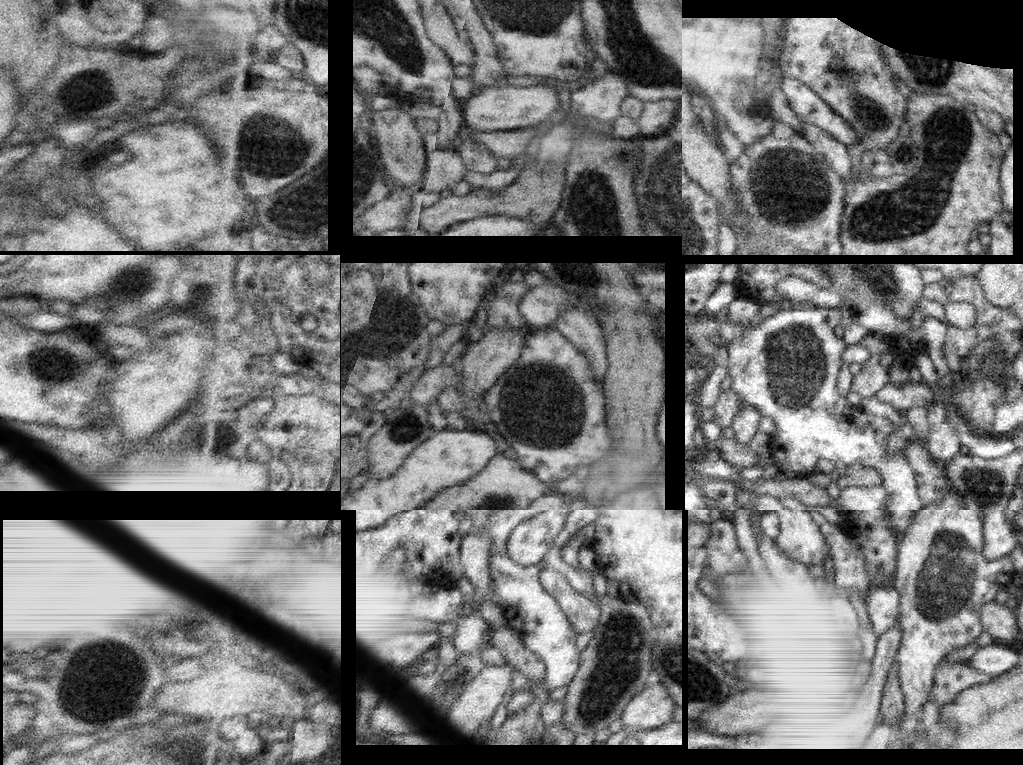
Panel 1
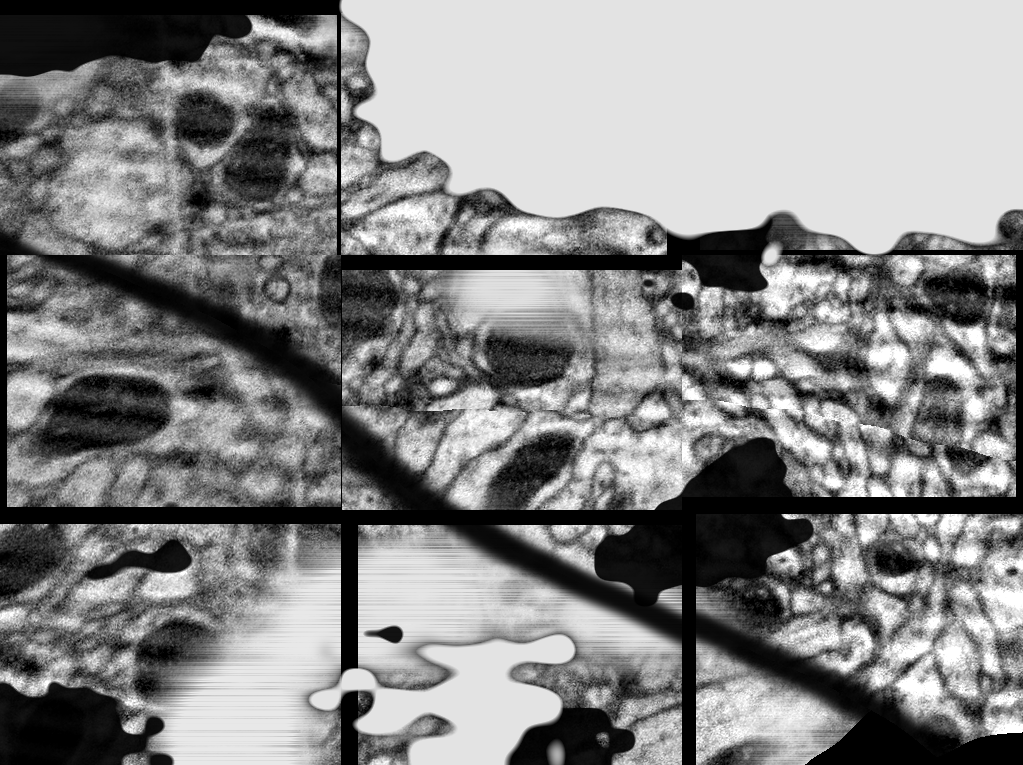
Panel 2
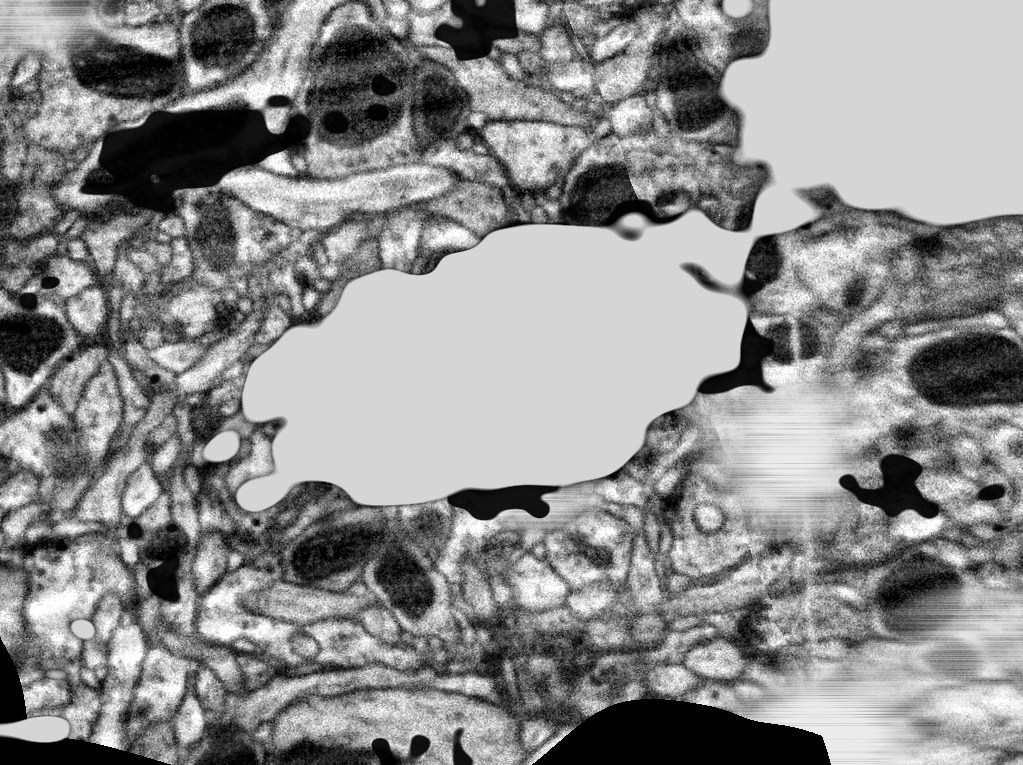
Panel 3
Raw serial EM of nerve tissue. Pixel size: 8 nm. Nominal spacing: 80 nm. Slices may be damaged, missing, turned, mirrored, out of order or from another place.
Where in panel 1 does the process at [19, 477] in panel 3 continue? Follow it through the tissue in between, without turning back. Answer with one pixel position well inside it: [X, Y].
[1003, 624]

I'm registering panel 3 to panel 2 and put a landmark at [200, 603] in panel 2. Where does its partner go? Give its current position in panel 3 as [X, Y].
[896, 548]

